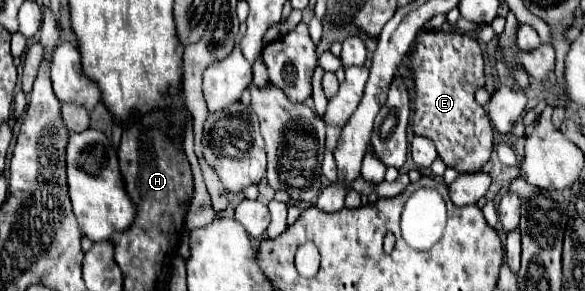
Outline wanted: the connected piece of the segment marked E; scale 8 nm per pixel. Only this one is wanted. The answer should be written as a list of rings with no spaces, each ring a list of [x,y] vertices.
[[[433,30],[427,34],[419,36],[419,42],[413,52],[413,60],[409,64],[413,68],[413,80],[417,88],[417,98],[415,98],[415,114],[413,114],[413,132],[417,136],[431,138],[441,160],[447,166],[457,168],[459,172],[479,172],[483,164],[489,160],[493,152],[493,140],[495,140],[495,130],[491,126],[491,120],[483,106],[475,102],[475,90],[485,84],[485,74],[483,74],[483,52],[477,44],[475,38],[463,32],[455,30]]]

